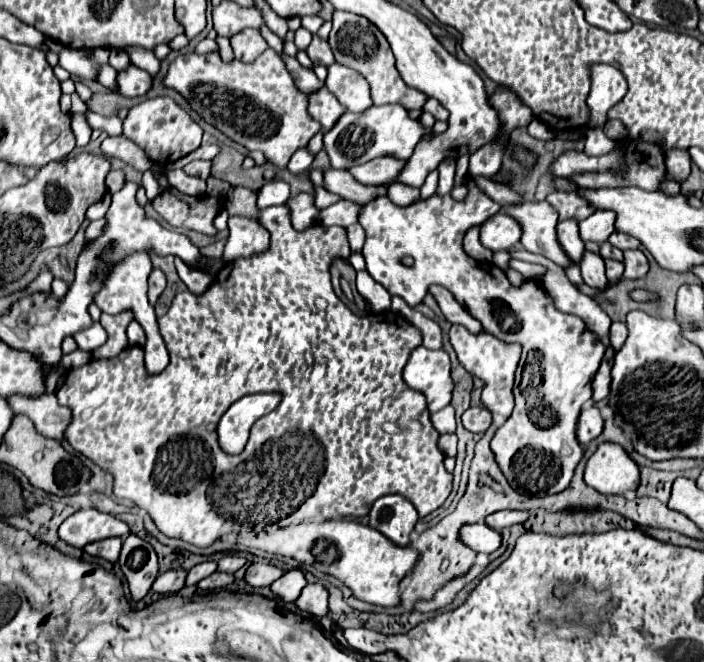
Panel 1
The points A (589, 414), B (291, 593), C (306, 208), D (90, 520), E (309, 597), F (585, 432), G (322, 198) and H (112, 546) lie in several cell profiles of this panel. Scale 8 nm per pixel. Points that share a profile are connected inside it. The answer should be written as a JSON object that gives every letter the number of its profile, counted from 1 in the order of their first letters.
{"A":1,"B":2,"C":3,"D":4,"E":5,"F":1,"G":6,"H":7}

